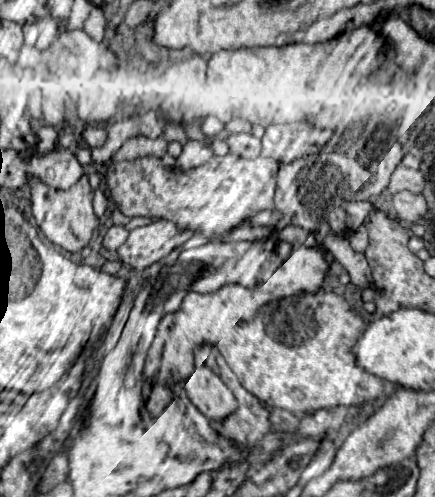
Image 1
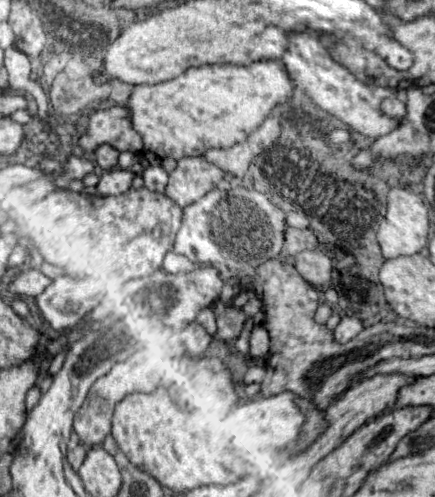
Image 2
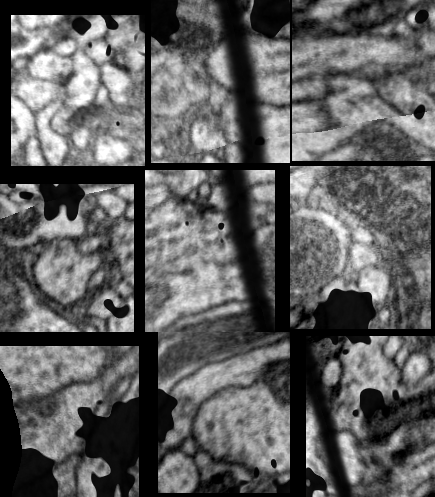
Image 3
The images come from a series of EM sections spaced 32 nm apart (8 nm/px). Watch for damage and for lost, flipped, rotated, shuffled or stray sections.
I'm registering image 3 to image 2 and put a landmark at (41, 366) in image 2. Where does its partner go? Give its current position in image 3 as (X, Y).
(111, 385)

